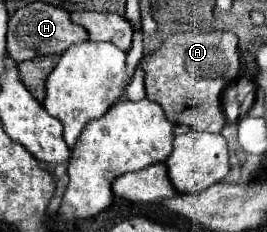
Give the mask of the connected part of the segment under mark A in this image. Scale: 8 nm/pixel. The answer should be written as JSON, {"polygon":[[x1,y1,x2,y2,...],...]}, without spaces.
{"polygon":[[219,30,171,34,143,58,141,70,145,74,147,98,163,108,167,120,193,130,219,134,227,122,221,108,221,92,239,74,237,36]]}

